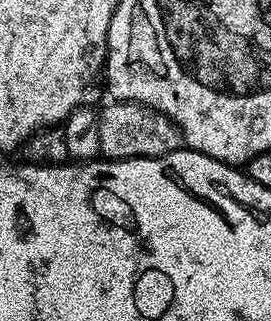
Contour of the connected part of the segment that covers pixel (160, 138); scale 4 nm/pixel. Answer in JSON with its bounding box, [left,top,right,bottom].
[95,101,182,160]

